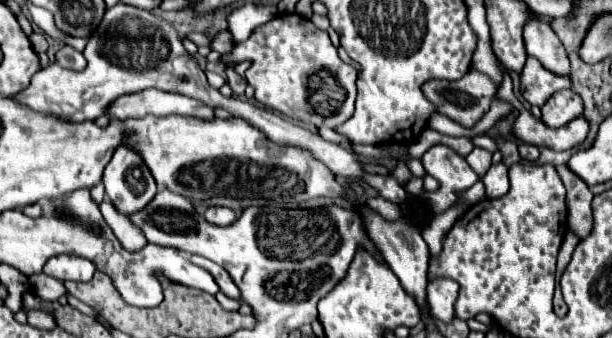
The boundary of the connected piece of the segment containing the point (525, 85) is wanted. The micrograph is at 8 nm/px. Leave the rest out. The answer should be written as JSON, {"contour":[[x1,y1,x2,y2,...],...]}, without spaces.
{"contour":[[532,56,528,58,524,70,520,72,520,92,524,100,530,102,532,106,544,106,544,102,554,92,570,88,570,84,572,84,570,76,558,76,542,68,542,64,538,64,538,60,534,60]]}

